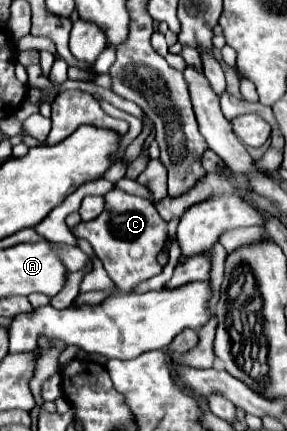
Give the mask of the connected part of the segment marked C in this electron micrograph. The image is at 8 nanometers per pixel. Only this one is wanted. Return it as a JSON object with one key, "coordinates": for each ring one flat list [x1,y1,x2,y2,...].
{"coordinates":[[113,188,111,192,107,192,105,202,107,202,105,210,95,220,79,222,77,226,71,228,71,232,77,238,85,238,93,246,109,278,115,282,119,290,129,294,133,286,163,270,157,264,155,256,167,238,167,222,159,216,151,200,131,196,119,188]]}

